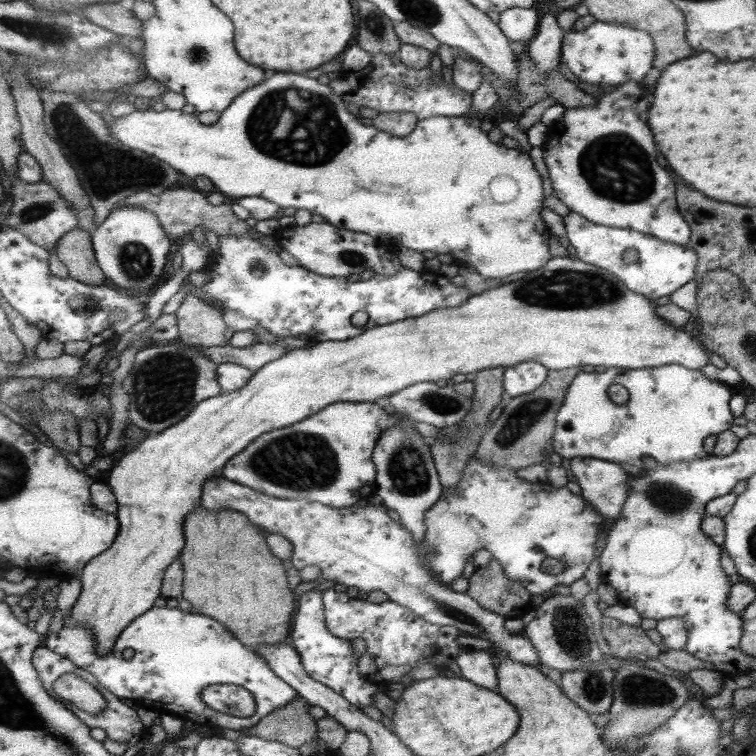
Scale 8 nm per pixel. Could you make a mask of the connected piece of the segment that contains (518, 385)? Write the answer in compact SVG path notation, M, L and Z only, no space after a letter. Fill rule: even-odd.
M536 361L518 363L506 370L505 387L512 397L536 391L548 378L549 368Z

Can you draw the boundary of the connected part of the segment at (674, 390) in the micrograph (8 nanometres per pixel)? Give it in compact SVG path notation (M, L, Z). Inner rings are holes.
M664 364L640 370L608 368L606 372L594 374L581 370L568 386L564 404L556 415L553 453L568 459L592 457L610 462L628 462L643 470L646 469L643 458L654 459L664 465L704 459L708 456L703 448L704 439L712 434L724 432L733 425L734 415L728 406L733 395L731 385L724 381L710 380L704 375L704 371L686 368L681 364ZM612 384L622 384L626 387L630 396L626 404L619 405L608 398L607 390Z

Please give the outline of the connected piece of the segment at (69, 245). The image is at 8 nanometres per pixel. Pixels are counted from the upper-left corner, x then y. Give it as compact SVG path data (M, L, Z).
M78 228L70 232L61 241L56 252L68 265L72 277L98 286L110 283L109 276L99 263L90 231Z

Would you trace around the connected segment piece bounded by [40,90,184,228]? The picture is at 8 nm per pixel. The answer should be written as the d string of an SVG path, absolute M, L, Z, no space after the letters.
M40 90L45 101L46 130L61 144L66 156L73 161L84 188L90 194L97 211L97 228L104 224L116 206L125 206L128 198L138 192L150 192L155 196L180 189L184 174L174 165L143 150L132 148L114 135L109 117L92 110L89 102L74 92Z

